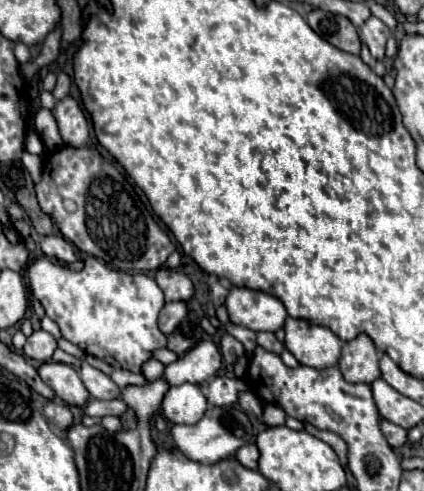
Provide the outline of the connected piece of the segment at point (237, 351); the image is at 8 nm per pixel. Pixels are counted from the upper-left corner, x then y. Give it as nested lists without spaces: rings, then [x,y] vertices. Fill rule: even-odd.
[[[225,332],[225,334],[221,336],[219,350],[221,350],[223,360],[225,360],[227,364],[233,364],[233,362],[237,360],[237,356],[241,356],[241,354],[245,352],[245,350],[243,350],[243,344],[241,344],[235,336],[231,336],[229,332]]]

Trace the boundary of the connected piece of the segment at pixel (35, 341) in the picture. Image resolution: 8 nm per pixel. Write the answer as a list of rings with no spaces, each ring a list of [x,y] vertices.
[[[37,330],[27,338],[22,351],[28,358],[39,360],[39,362],[49,362],[55,348],[57,348],[57,340],[49,332]]]

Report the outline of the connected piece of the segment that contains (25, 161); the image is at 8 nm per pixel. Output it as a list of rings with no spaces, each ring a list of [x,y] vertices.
[[[25,150],[23,156],[21,156],[21,164],[31,174],[33,182],[39,182],[39,178],[41,178],[41,158],[37,154],[31,154],[31,152]]]

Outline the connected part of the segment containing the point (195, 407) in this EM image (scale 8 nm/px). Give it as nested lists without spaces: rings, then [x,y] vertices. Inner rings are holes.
[[[195,384],[171,386],[163,396],[161,410],[165,418],[173,424],[195,424],[203,418],[207,410],[207,400]]]

